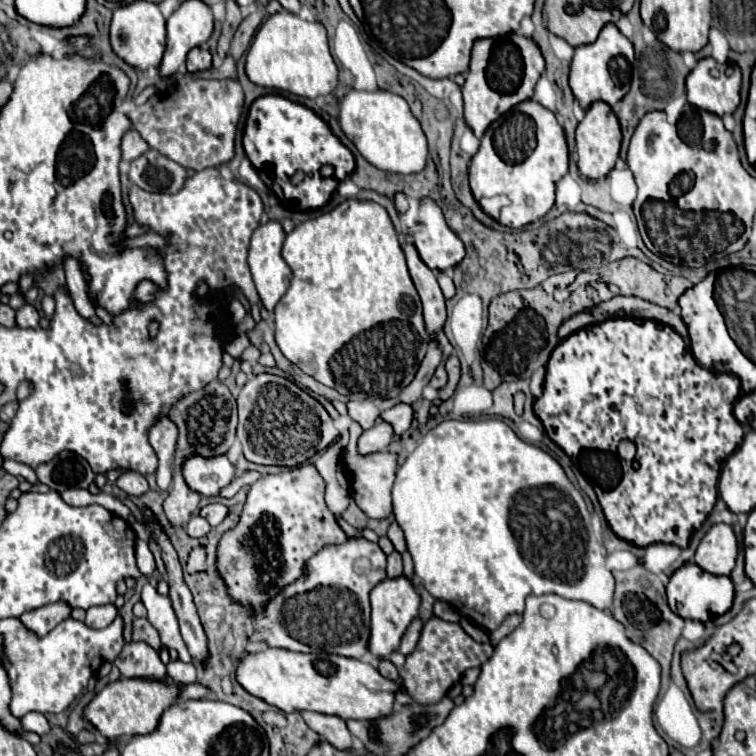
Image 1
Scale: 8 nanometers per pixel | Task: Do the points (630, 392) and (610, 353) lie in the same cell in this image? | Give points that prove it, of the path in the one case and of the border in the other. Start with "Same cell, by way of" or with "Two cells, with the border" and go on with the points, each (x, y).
Same cell, by way of (632, 385)

